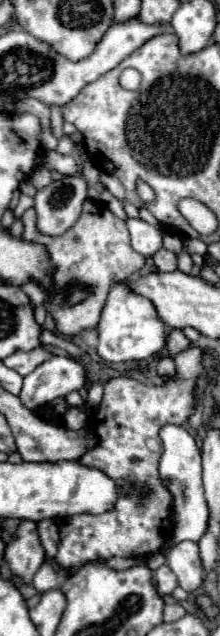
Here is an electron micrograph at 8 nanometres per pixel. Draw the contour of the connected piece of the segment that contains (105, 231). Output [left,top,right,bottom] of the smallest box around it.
[22,200,146,336]

